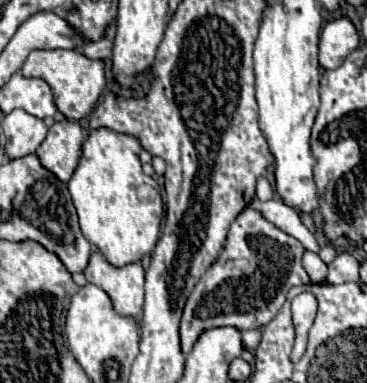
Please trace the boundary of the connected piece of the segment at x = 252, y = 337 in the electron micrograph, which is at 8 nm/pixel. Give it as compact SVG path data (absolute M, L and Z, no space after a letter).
M250 329L250 331L244 331L244 333L242 333L242 343L244 343L244 347L246 347L248 351L254 353L254 349L256 349L258 343L260 343L260 337L262 337L262 329Z

